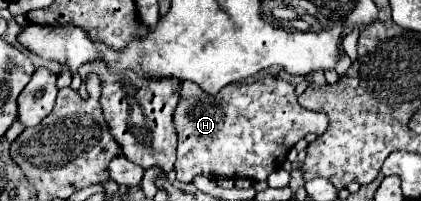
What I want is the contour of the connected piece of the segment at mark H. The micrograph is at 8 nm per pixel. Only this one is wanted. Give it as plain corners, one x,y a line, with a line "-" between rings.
266,76
252,84
230,84
222,88
218,94
210,96
202,92
192,82
180,82
180,100
174,110
174,128
178,136
178,160
176,160
176,178
180,182
192,182
196,176
206,176
216,180
220,176
226,178
248,178
248,180
266,180
272,172
276,172
286,160
286,152
302,140
306,134
316,132
324,134
328,126
326,114
302,108
296,100
294,86
274,76

